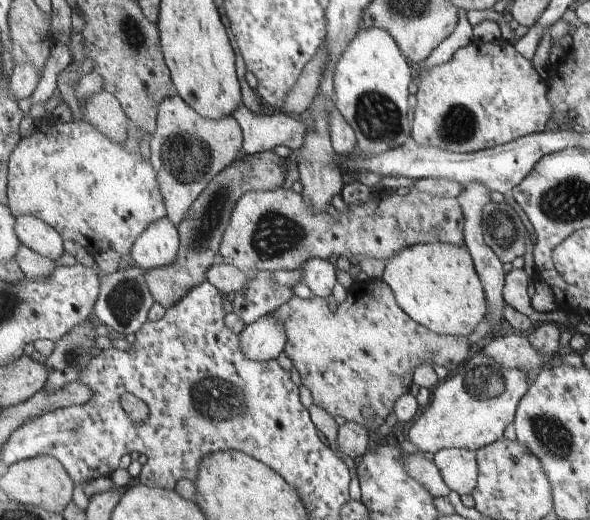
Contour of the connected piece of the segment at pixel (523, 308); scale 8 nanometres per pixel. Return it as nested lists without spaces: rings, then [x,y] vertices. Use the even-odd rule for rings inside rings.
[[[511,268],[504,277],[504,289],[502,289],[502,295],[504,295],[504,301],[510,305],[513,309],[521,314],[526,315],[533,324],[537,321],[544,321],[546,315],[540,313],[534,309],[531,299],[528,298],[527,282],[529,280],[526,269],[523,268]]]

